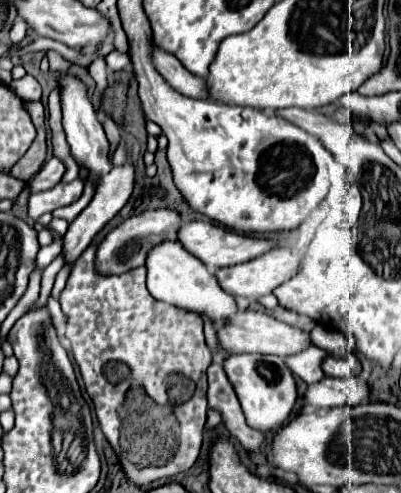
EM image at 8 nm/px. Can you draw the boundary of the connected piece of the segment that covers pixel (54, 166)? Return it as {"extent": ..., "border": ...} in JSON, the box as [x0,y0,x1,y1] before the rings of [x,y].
{"extent":[31,157,67,193],"border":[[[51,157],[51,159],[43,165],[43,169],[33,177],[33,181],[31,181],[31,191],[37,193],[37,191],[45,191],[45,189],[55,187],[55,185],[63,179],[65,171],[67,171],[65,163],[63,163],[59,157]]]}

